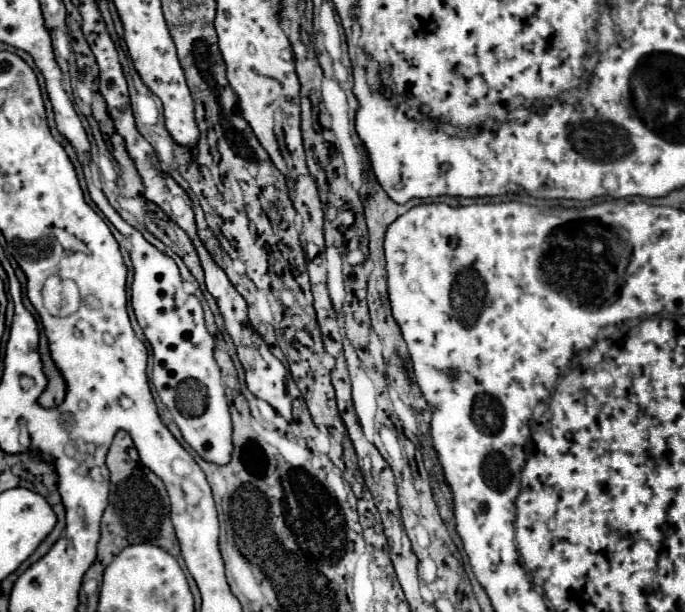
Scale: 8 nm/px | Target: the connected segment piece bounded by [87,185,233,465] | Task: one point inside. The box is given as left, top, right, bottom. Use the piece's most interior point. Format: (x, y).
(172, 321)

